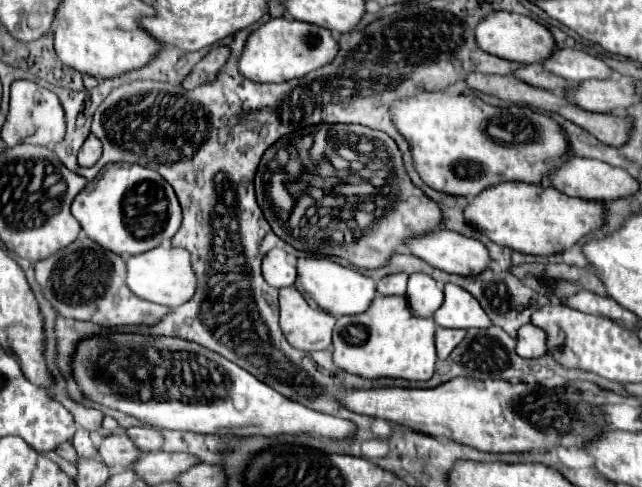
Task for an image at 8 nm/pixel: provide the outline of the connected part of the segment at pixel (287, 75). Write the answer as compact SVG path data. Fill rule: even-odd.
M274 18L262 24L246 42L244 54L238 62L240 72L254 82L286 82L294 78L302 78L312 70L318 70L330 64L340 46L334 34L326 28L306 24L292 18Z

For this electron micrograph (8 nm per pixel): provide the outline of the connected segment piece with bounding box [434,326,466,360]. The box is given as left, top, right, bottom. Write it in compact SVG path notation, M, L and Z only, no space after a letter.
M436 328L436 334L434 334L434 342L436 342L436 352L438 352L438 358L444 360L448 358L448 354L456 348L456 344L464 338L466 330L448 330L448 328Z

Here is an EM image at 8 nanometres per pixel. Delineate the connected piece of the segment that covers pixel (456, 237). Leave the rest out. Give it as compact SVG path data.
M444 228L414 238L412 242L406 242L406 246L414 256L426 260L430 266L460 276L482 274L490 264L488 248L480 240Z

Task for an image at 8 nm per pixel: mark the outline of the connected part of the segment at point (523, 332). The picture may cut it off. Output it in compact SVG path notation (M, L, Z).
M526 324L518 330L518 346L516 346L516 354L520 354L522 358L540 358L544 356L548 350L546 346L546 332Z

